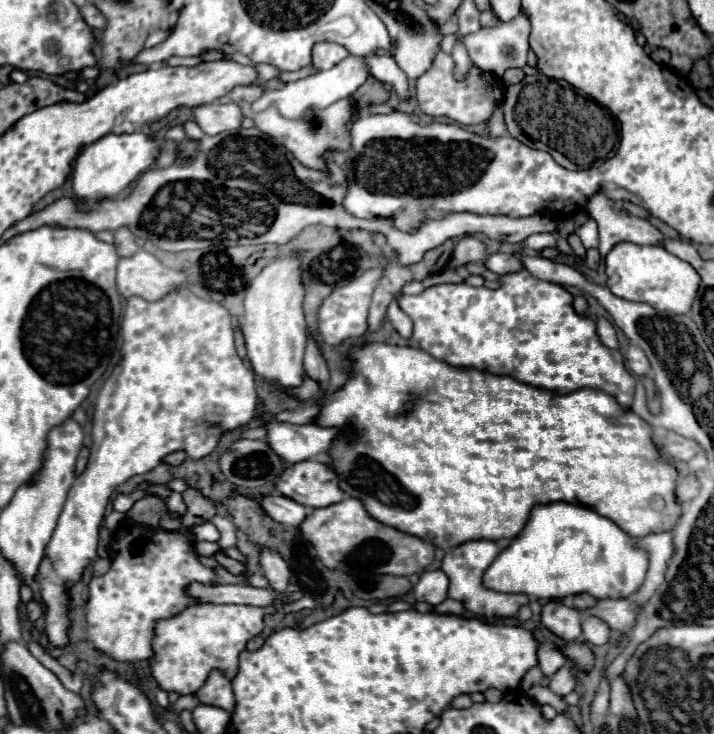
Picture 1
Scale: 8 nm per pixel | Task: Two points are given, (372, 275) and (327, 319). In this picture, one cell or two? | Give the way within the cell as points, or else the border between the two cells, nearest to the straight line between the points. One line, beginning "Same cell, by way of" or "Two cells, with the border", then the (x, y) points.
Same cell, by way of (358, 297), (358, 315)

